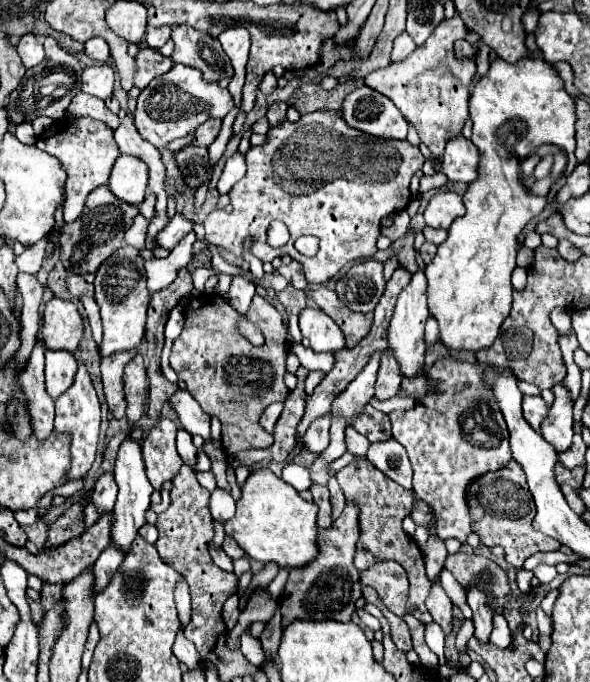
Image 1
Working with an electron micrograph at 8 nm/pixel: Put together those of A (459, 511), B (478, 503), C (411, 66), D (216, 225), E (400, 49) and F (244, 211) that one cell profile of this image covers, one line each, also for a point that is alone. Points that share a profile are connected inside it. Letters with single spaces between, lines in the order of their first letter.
A
B
C
D F
E

